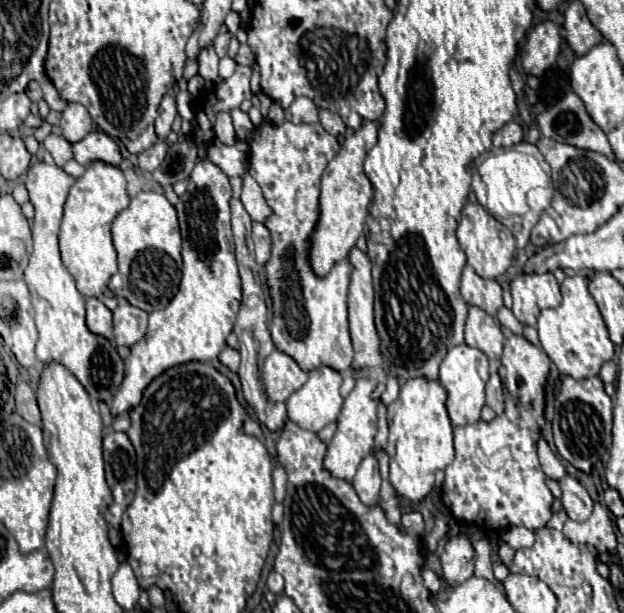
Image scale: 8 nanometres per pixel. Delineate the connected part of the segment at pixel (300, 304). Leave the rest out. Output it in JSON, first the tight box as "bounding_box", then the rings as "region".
{"bounding_box":[248,121,354,373],"region":[[[284,121],[282,125],[264,123],[254,131],[248,145],[248,171],[262,187],[264,199],[272,209],[272,215],[264,221],[272,237],[272,257],[264,267],[272,299],[272,341],[280,351],[296,359],[304,371],[328,365],[344,373],[354,357],[348,331],[348,285],[352,265],[344,259],[324,277],[318,277],[310,267],[310,239],[320,215],[320,177],[340,149],[338,139],[328,135],[320,123],[294,125]]]}

